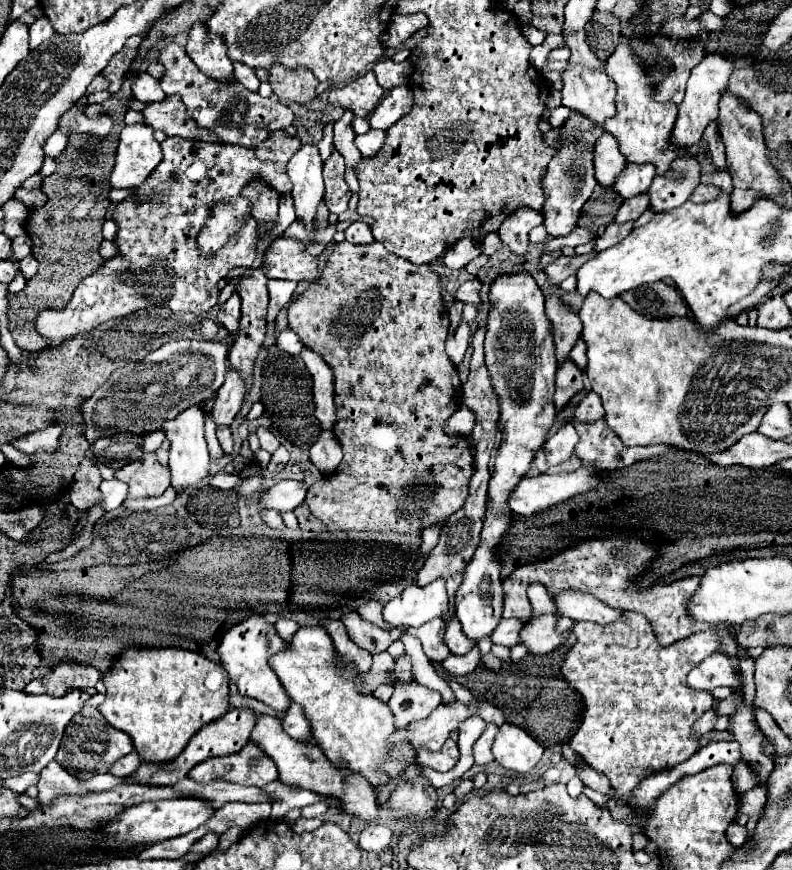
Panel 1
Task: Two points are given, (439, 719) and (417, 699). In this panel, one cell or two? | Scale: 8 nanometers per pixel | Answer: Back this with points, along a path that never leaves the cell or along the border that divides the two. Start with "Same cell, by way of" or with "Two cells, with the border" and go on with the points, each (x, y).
Two cells, with the border (397, 727), (408, 726), (414, 722), (426, 719), (442, 704)

